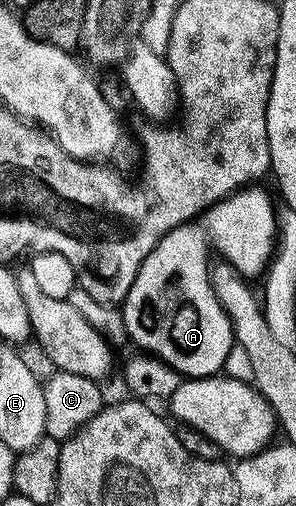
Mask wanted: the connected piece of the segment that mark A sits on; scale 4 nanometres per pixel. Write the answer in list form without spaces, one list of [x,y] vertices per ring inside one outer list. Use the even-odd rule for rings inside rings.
[[[250,185],[242,190],[234,191],[233,194],[226,197],[226,199],[220,199],[214,207],[210,207],[208,211],[204,212],[200,216],[199,221],[190,221],[182,223],[180,227],[176,227],[174,231],[168,231],[161,240],[155,245],[155,249],[151,249],[151,253],[147,253],[147,257],[143,261],[143,265],[139,269],[139,273],[135,277],[135,281],[131,285],[131,289],[127,293],[125,302],[123,304],[123,310],[121,311],[122,319],[125,322],[126,333],[128,335],[128,342],[137,346],[135,348],[140,349],[142,352],[148,353],[156,359],[160,359],[166,363],[171,369],[178,372],[182,377],[188,377],[190,379],[207,379],[216,376],[218,372],[224,368],[225,362],[233,353],[233,347],[235,340],[233,337],[233,322],[227,317],[227,313],[223,309],[223,305],[217,299],[217,294],[213,288],[213,281],[211,278],[211,262],[209,263],[209,243],[222,255],[224,262],[228,266],[233,267],[243,277],[250,277],[249,275],[257,275],[266,270],[270,264],[270,260],[274,256],[275,244],[278,242],[278,225],[277,214],[275,206],[269,200],[269,195],[265,191],[260,191],[260,186]]]

